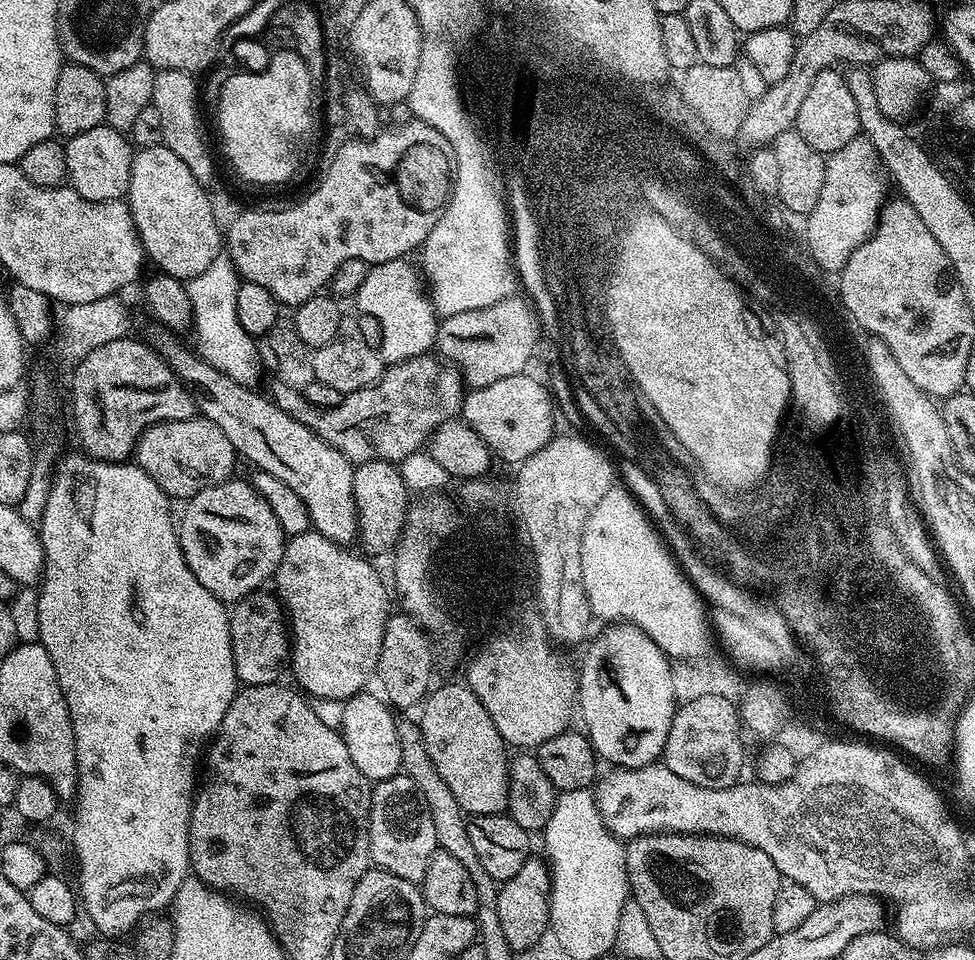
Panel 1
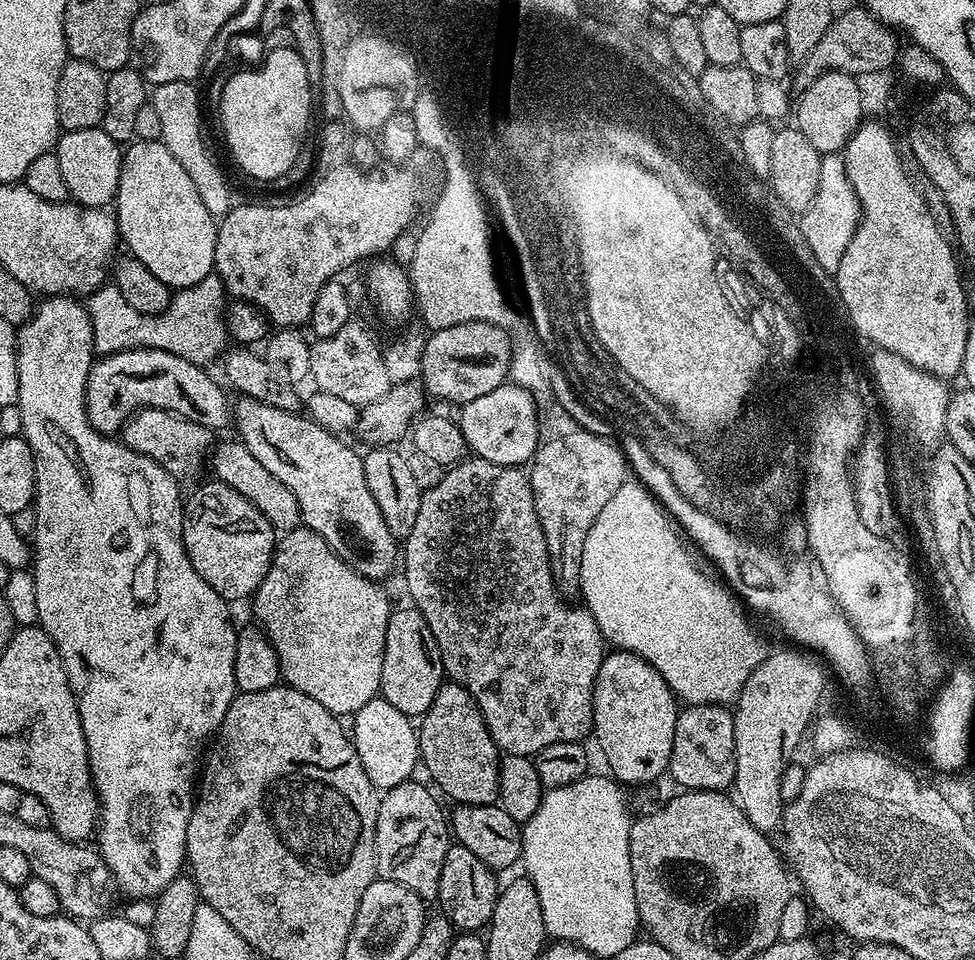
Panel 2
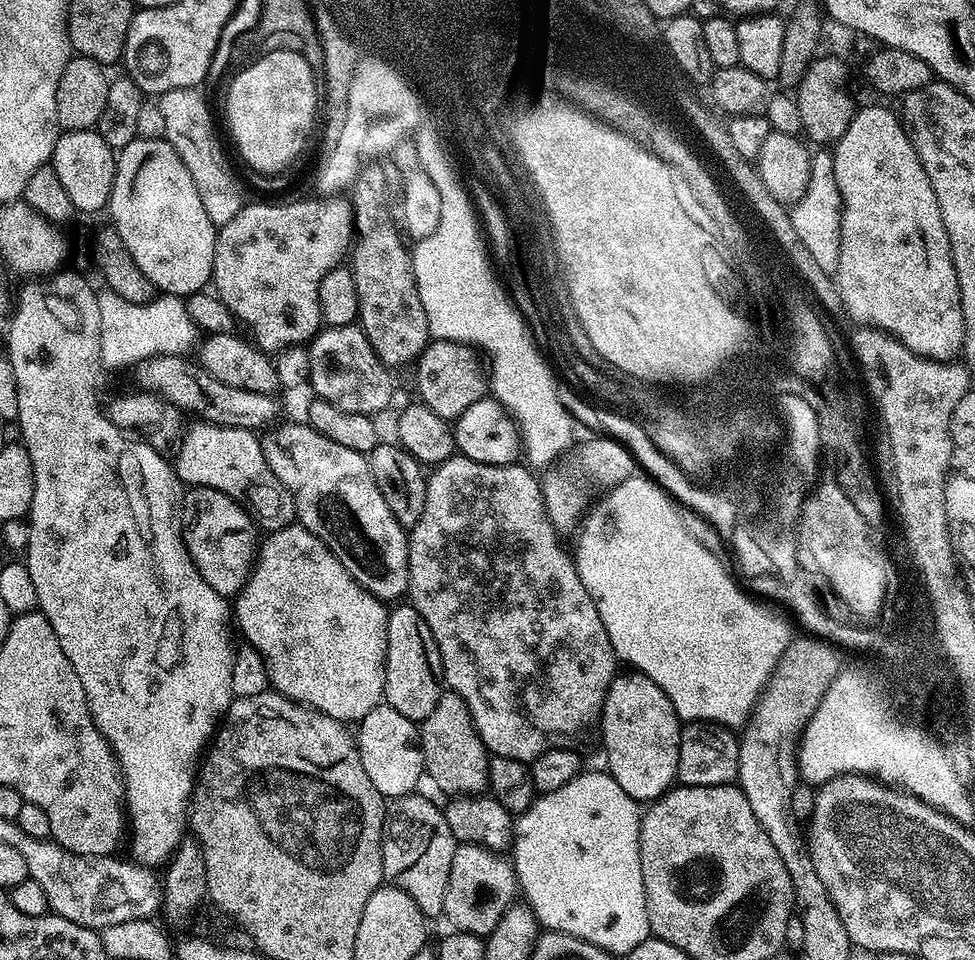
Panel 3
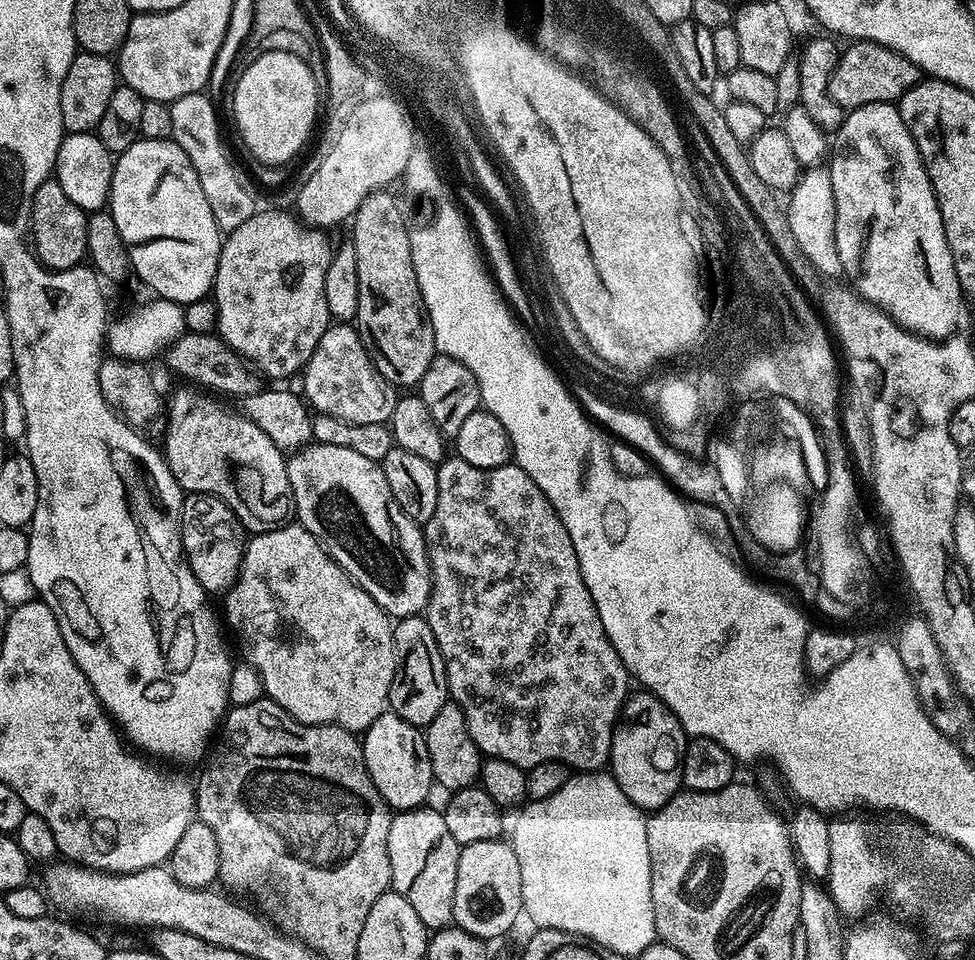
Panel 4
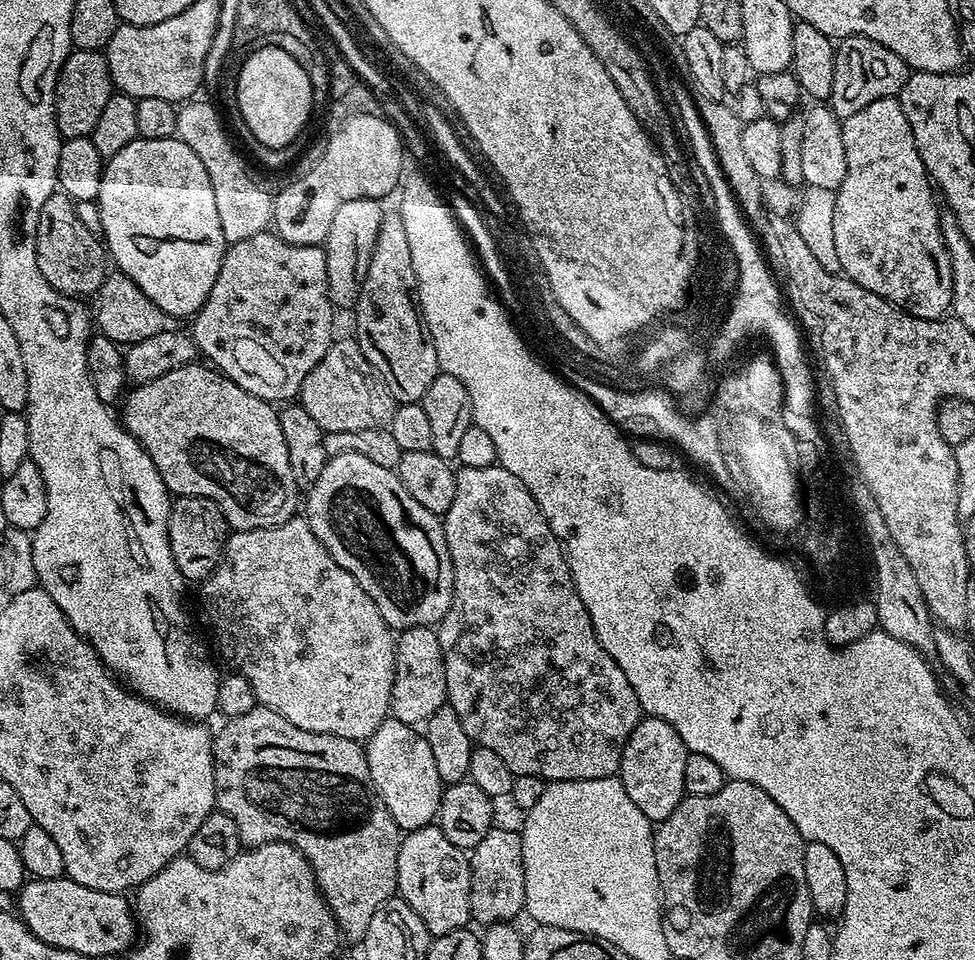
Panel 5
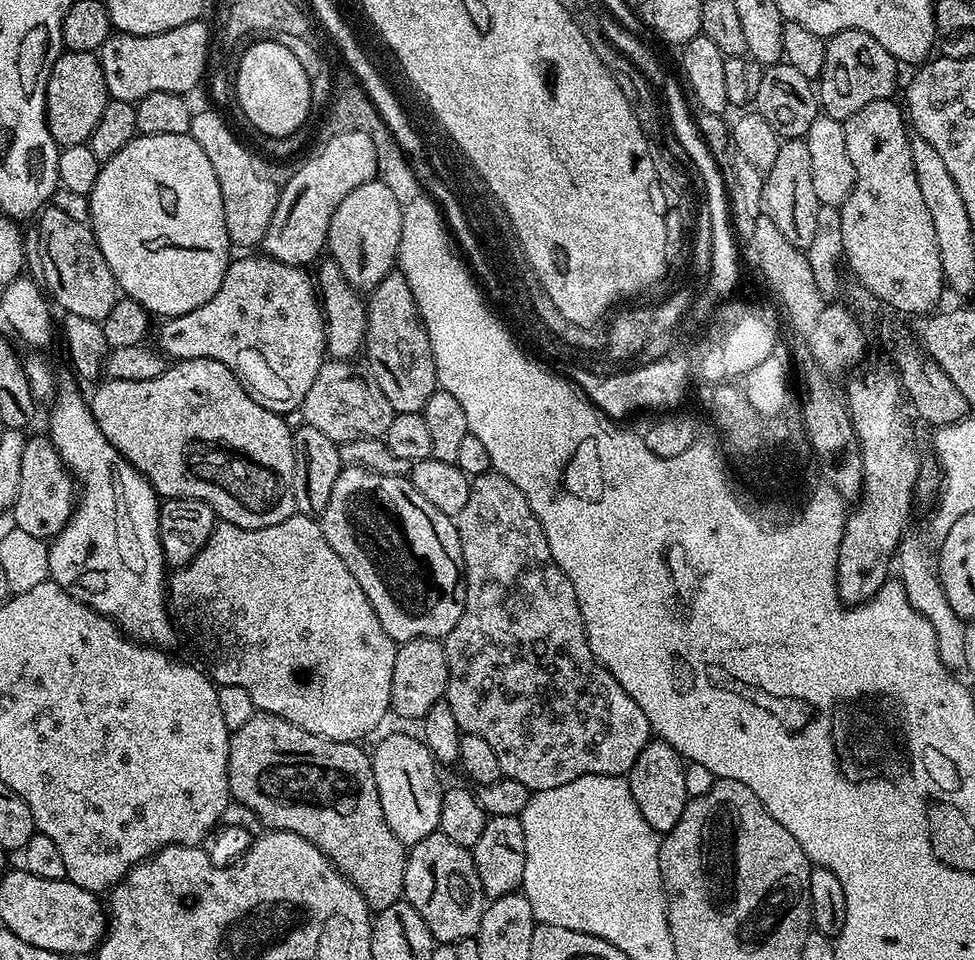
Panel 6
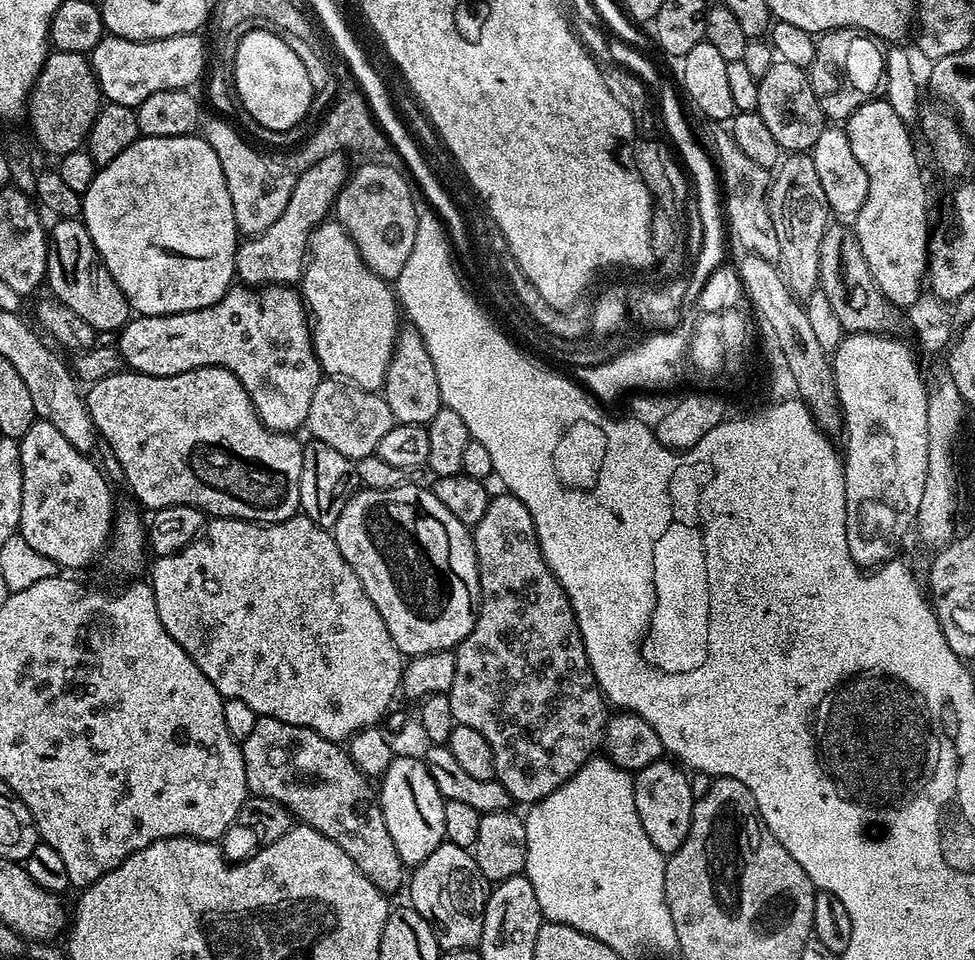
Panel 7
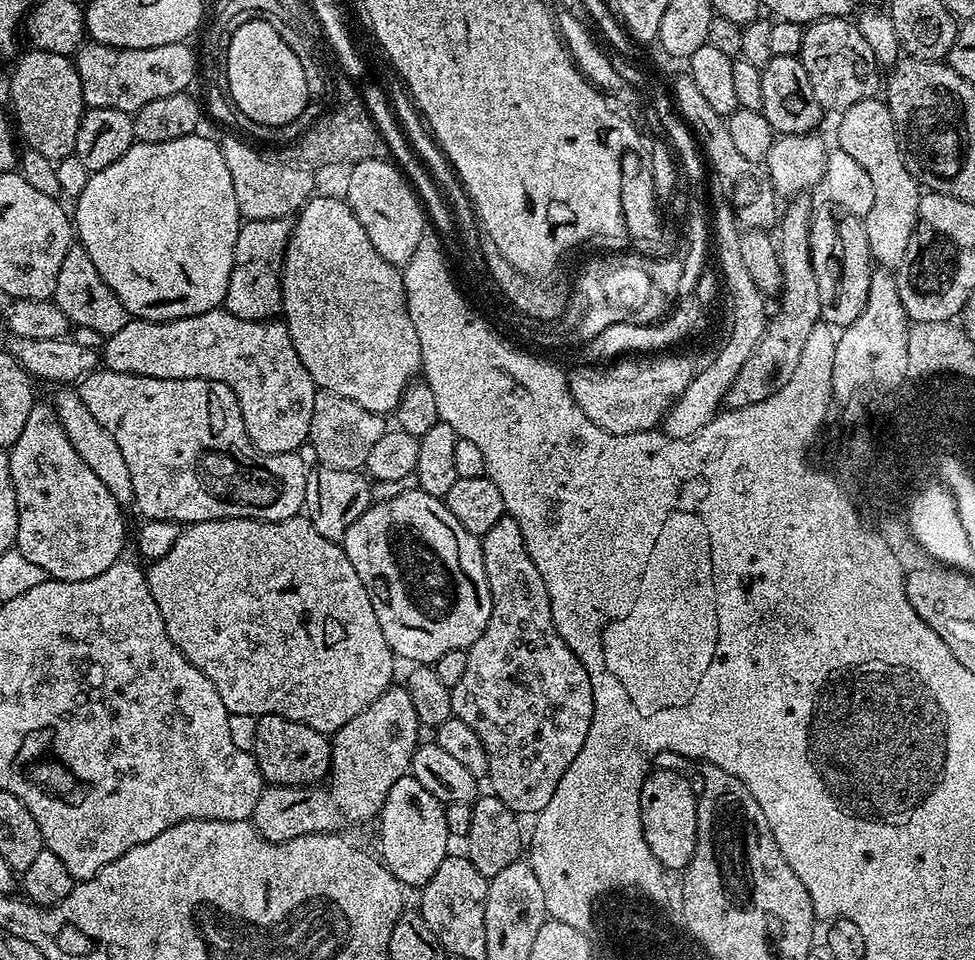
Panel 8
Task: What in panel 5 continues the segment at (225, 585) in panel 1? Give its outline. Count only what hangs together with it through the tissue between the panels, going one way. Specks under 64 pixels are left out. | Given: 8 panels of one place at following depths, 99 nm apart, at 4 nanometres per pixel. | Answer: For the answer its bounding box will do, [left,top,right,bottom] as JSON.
[168,496,230,582]

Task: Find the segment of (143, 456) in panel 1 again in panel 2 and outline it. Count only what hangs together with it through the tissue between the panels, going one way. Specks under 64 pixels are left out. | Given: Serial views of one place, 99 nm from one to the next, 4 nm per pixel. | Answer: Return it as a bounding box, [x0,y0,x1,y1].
[122,408,214,482]

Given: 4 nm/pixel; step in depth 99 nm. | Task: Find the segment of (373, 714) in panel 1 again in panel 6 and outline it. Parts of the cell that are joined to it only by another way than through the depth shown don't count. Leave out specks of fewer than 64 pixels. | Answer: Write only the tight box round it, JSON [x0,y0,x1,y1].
[371,732,442,846]

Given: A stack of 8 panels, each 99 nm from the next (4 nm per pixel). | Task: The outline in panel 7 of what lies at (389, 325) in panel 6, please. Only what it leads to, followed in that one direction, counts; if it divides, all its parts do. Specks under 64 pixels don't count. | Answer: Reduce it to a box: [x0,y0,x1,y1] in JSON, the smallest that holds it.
[382,326,440,425]

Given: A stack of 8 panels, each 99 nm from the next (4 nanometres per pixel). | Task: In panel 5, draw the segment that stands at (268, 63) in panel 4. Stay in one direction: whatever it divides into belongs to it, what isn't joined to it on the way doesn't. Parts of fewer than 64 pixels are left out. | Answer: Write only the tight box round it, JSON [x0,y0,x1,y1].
[234,46,312,148]

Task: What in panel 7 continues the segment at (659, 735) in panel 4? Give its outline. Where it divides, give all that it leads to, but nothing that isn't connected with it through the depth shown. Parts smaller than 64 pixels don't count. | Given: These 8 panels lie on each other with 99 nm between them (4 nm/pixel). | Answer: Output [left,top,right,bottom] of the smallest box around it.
[632,758,694,852]

